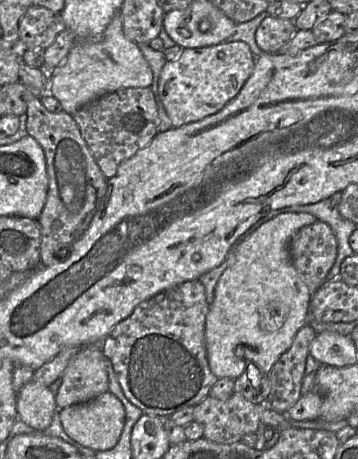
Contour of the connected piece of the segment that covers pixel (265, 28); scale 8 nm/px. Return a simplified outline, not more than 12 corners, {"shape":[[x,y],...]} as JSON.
{"shape":[[268,16],[255,32],[263,53],[295,34],[294,20]]}

